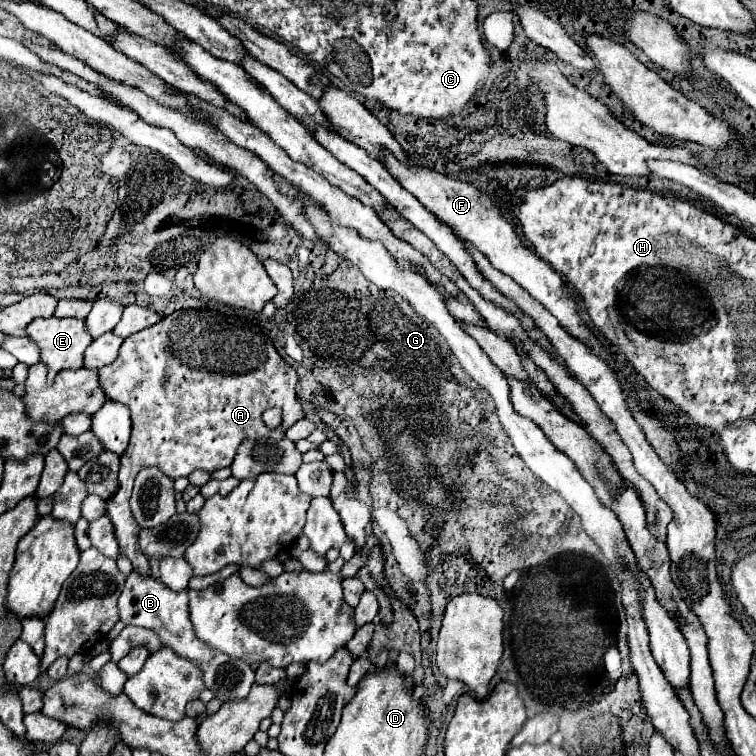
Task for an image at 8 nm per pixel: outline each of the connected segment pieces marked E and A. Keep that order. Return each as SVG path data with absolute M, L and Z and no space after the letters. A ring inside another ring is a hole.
M38 317L28 325L28 337L34 339L42 349L42 363L48 367L48 379L54 379L54 375L62 369L80 369L84 365L84 351L92 343L92 337L86 331L86 321L76 317Z
M186 309L174 311L164 317L160 323L146 327L128 339L124 339L120 347L120 355L114 363L100 369L100 385L112 401L126 405L132 413L132 439L128 451L120 457L120 489L108 499L108 517L114 523L116 539L120 543L120 551L130 559L134 571L142 577L152 577L152 569L148 559L138 547L138 523L130 513L130 493L132 483L138 471L144 467L160 467L168 477L188 477L192 471L216 471L224 469L234 461L236 449L244 439L284 439L288 427L304 417L302 405L296 397L298 375L292 365L288 365L276 351L274 343L266 333L252 331L258 329L250 321L226 315L214 309ZM268 407L280 407L284 411L284 425L278 429L268 429L262 421L262 413Z

